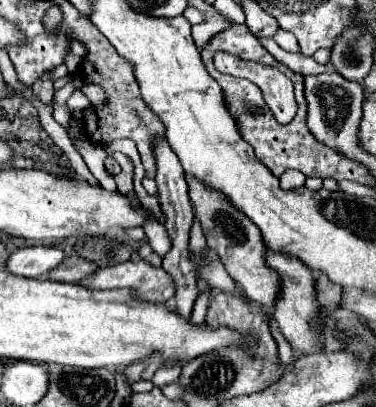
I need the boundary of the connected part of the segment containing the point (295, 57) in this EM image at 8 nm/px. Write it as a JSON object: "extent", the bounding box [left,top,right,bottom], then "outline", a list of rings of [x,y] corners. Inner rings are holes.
{"extent":[258,39,332,76],"outline":[[[258,39],[262,43],[262,47],[272,53],[280,63],[288,65],[294,72],[300,73],[302,76],[317,75],[326,73],[326,71],[332,71],[332,65],[326,63],[326,65],[320,65],[316,63],[313,57],[307,57],[301,53],[290,53],[284,51],[281,47],[276,45],[274,39]]]}

